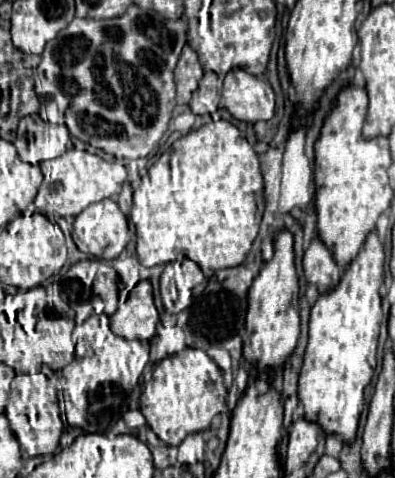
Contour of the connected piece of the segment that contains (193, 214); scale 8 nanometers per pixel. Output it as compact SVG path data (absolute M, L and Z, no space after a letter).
M220 119L188 132L172 144L172 156L164 152L142 177L141 183L133 185L129 229L136 229L140 264L156 266L186 257L194 260L205 277L210 278L220 268L234 268L244 262L260 229L263 196L259 195L264 195L264 186L258 154L235 124Z

